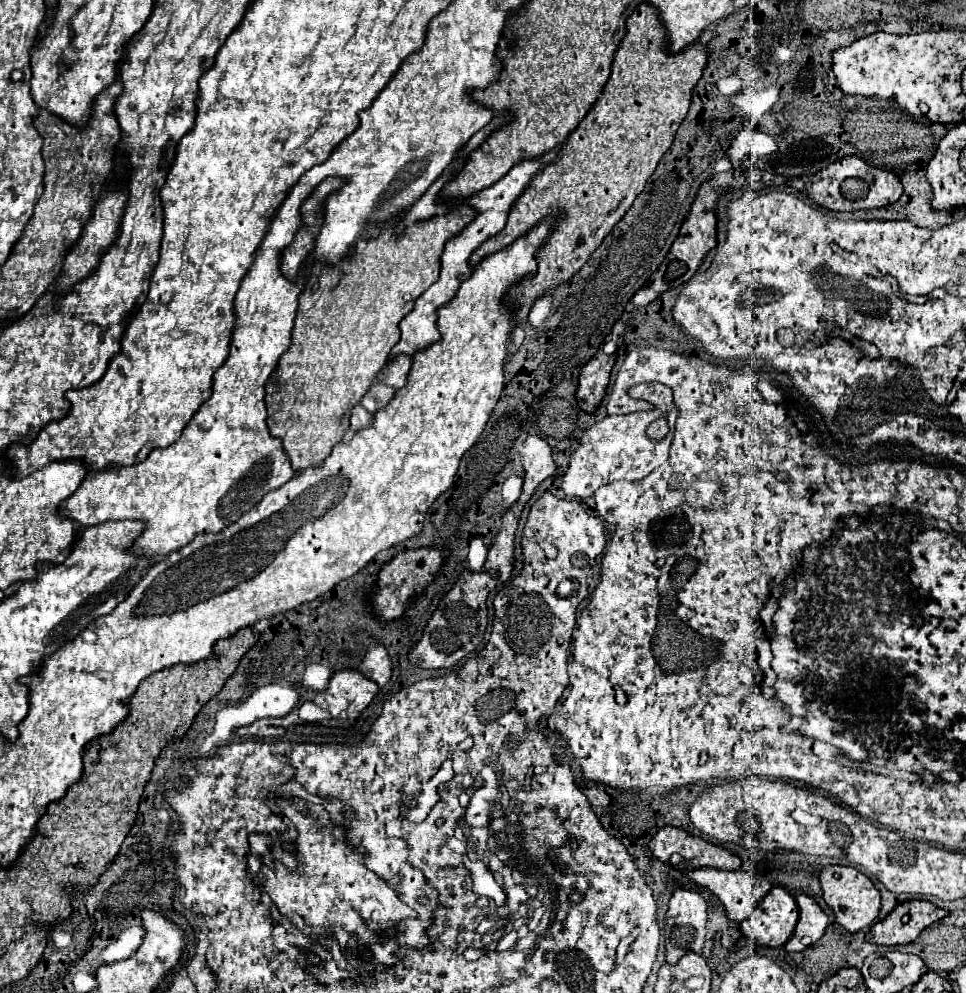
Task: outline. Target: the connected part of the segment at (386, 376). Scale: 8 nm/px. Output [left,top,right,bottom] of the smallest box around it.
[380,354,412,388]

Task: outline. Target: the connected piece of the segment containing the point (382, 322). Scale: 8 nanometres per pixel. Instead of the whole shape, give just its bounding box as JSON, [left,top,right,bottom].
[266,206,474,470]

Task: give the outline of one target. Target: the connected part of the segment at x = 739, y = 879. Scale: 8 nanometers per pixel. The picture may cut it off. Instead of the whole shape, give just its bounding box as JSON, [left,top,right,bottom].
[688,870,772,922]

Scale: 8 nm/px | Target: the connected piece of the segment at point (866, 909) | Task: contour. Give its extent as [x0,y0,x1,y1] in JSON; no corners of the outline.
[820,866,880,932]

